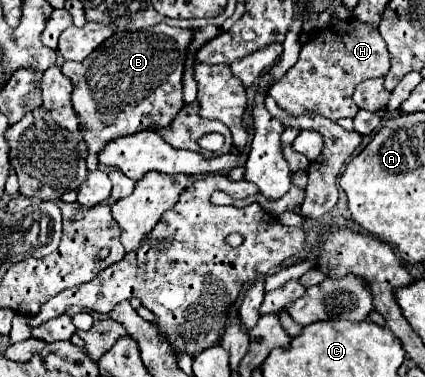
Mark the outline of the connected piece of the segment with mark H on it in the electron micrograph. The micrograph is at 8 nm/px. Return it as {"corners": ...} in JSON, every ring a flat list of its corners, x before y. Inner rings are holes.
{"corners":[[350,18,342,30,328,30,318,32,312,36,312,40,300,50,300,58,282,78,282,82,276,82,268,94,282,106,286,112,298,116,298,114,320,114,336,122,338,118,354,118,358,112,358,106,352,100,354,88,366,80,380,74,386,74,390,68,390,58,386,44,376,28,362,26,360,22,354,22]]}

